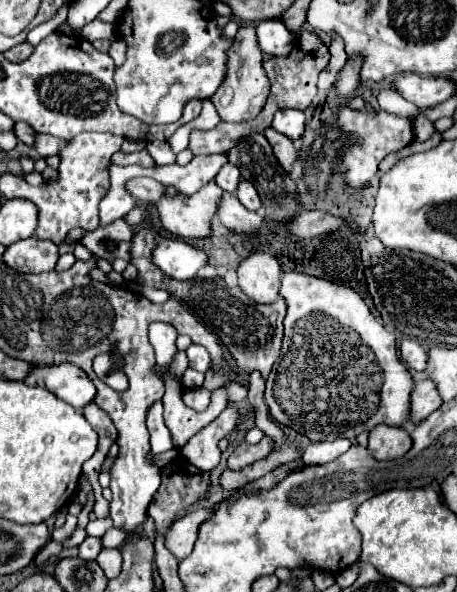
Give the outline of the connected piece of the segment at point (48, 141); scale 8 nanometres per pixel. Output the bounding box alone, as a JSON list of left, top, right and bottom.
[34,133,68,157]

